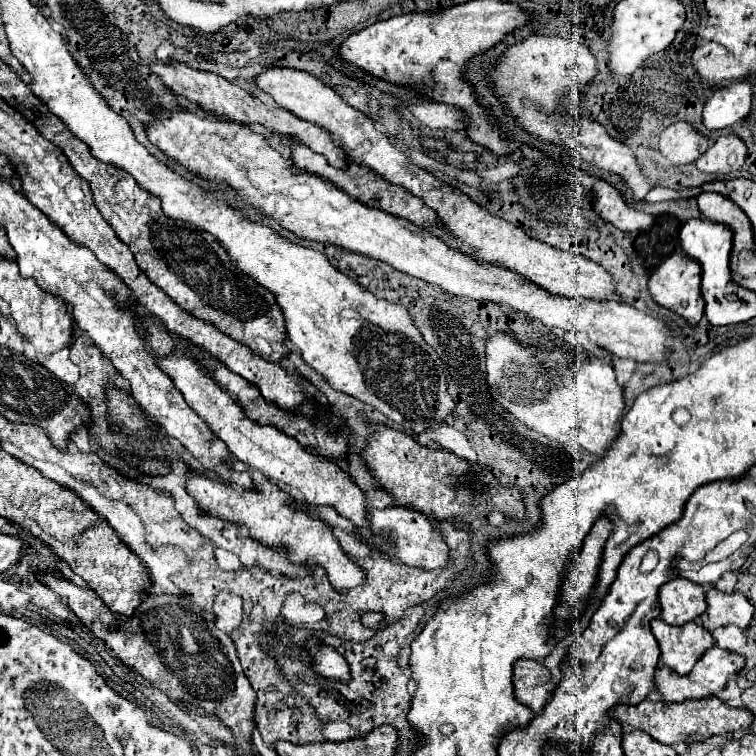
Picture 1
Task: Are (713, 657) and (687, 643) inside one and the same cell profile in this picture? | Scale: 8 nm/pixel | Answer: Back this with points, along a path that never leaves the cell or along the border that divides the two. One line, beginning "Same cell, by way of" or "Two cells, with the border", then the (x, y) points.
Two cells, with the border (660, 660), (668, 668), (676, 672), (676, 674), (685, 676), (696, 665), (702, 654), (708, 648), (715, 645)

